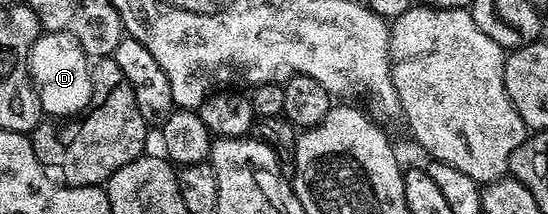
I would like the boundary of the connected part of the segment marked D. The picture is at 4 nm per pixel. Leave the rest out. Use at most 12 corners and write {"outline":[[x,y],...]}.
{"outline":[[42,33],[28,70],[48,117],[74,117],[92,94],[77,40]]}

